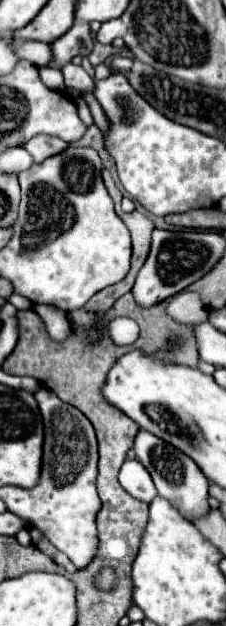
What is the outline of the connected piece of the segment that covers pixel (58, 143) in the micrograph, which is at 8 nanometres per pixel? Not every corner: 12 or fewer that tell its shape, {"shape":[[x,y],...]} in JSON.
{"shape":[[35,135],[23,149],[35,163],[57,155],[67,147],[59,137]]}

